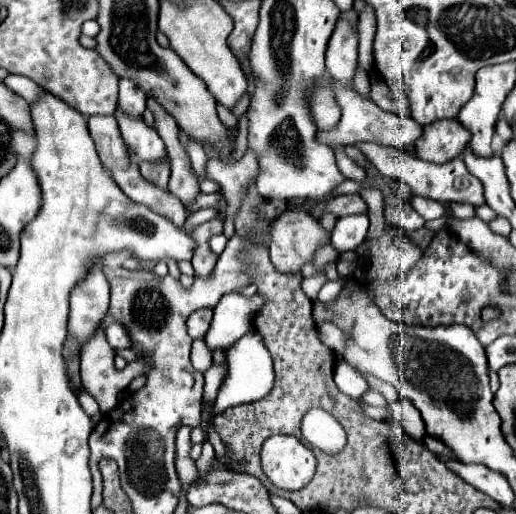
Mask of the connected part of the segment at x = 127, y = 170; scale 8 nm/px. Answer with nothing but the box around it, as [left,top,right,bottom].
[89,115,185,227]

